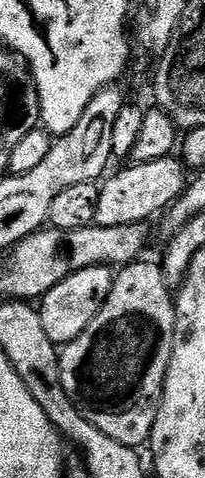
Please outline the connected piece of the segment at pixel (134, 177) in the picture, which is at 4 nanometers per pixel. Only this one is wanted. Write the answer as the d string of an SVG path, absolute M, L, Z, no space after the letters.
M174 156L126 165L130 166L124 167L119 174L111 173L101 183L94 217L95 226L120 228L120 224L149 223L153 214L161 215L188 185L187 167Z

